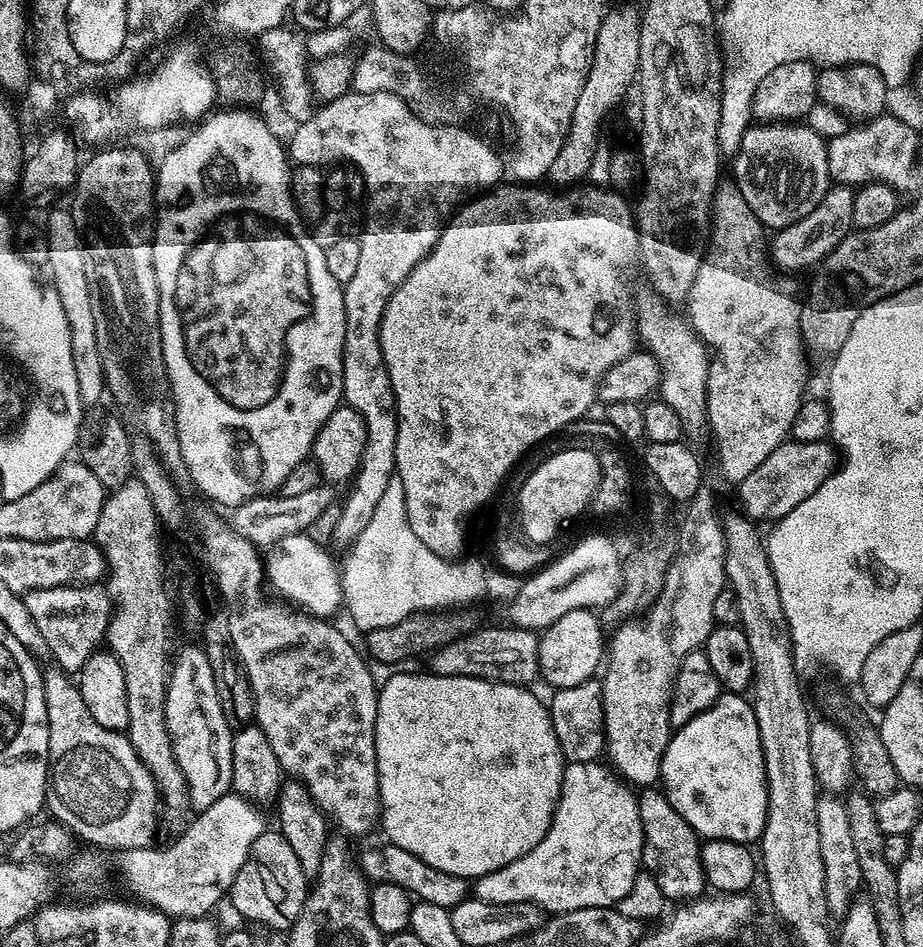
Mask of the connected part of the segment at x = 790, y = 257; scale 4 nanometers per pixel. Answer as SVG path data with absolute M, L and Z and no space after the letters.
M832 186L832 189L809 210L808 213L797 215L791 224L785 224L783 228L775 233L776 236L770 240L770 256L773 261L776 260L784 268L808 268L819 265L821 260L825 260L834 250L834 246L838 246L838 242L842 242L842 238L848 235L850 231L850 221L852 218L852 194L853 189L848 186Z

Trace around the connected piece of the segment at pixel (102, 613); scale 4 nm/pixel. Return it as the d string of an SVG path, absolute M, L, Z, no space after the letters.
M99 583L87 586L54 586L53 588L35 588L23 593L26 610L38 626L51 659L56 659L61 669L79 670L105 643L108 635L108 623L112 617L112 599Z

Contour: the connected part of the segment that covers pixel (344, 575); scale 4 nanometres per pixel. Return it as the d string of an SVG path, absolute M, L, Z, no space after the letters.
M398 478L386 486L366 530L358 534L345 556L348 557L344 564L342 560L340 574L342 604L364 634L371 634L382 626L394 626L416 612L460 606L468 592L463 570L434 554L434 550L410 530L402 482Z

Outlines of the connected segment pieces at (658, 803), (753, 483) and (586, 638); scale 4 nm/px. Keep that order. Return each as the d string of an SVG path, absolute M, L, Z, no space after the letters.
M648 786L641 792L644 793L636 796L636 805L644 835L643 867L647 875L655 878L665 901L691 902L706 888L700 861L701 841L692 827L682 818L682 814L678 814L678 810L670 806L670 802L659 787Z
M789 439L771 449L768 457L756 470L746 474L744 480L739 481L740 504L743 515L753 522L781 520L798 502L810 498L814 490L827 476L831 476L838 464L838 456L833 445L827 439L814 442L802 442Z
M586 608L570 610L539 633L536 645L538 672L542 680L544 676L546 683L553 684L553 689L578 686L597 675L602 664L602 649L606 640L605 637L600 637L600 624L596 621L596 614Z

